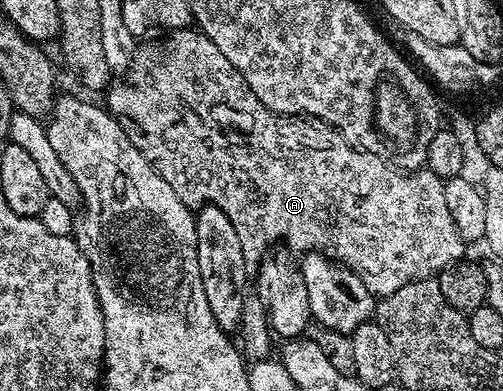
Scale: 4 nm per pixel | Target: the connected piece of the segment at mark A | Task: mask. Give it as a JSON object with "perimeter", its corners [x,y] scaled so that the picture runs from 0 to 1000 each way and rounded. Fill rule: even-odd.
{"perimeter":[[[396,74],[344,77],[320,110],[280,107],[270,125],[270,141],[262,151],[262,169],[252,184],[254,212],[225,210],[213,225],[215,263],[213,281],[221,284],[233,304],[245,309],[258,327],[254,348],[264,371],[290,402],[290,412],[354,494],[354,504],[378,535],[396,535],[408,524],[419,524],[441,535],[449,555],[457,555],[457,575],[473,593],[473,616],[481,616],[481,647],[489,657],[495,685],[515,685],[517,665],[525,660],[539,621],[555,611],[567,611],[571,639],[581,647],[610,647],[632,642],[640,652],[666,662],[670,673],[702,693],[712,708],[720,708],[720,729],[736,739],[736,749],[750,760],[761,760],[799,739],[799,729],[825,724],[831,714],[855,714],[873,706],[883,685],[897,673],[913,673],[924,660],[922,639],[926,624],[920,606],[903,581],[903,555],[895,555],[895,532],[887,527],[887,494],[883,491],[885,460],[867,450],[861,437],[837,432],[825,442],[813,442],[793,427],[769,417],[759,402],[751,402],[734,386],[720,386],[690,366],[676,338],[610,299],[583,299],[577,294],[553,294],[539,284],[489,217],[481,187],[449,156],[449,136],[417,105],[404,79]]]}

